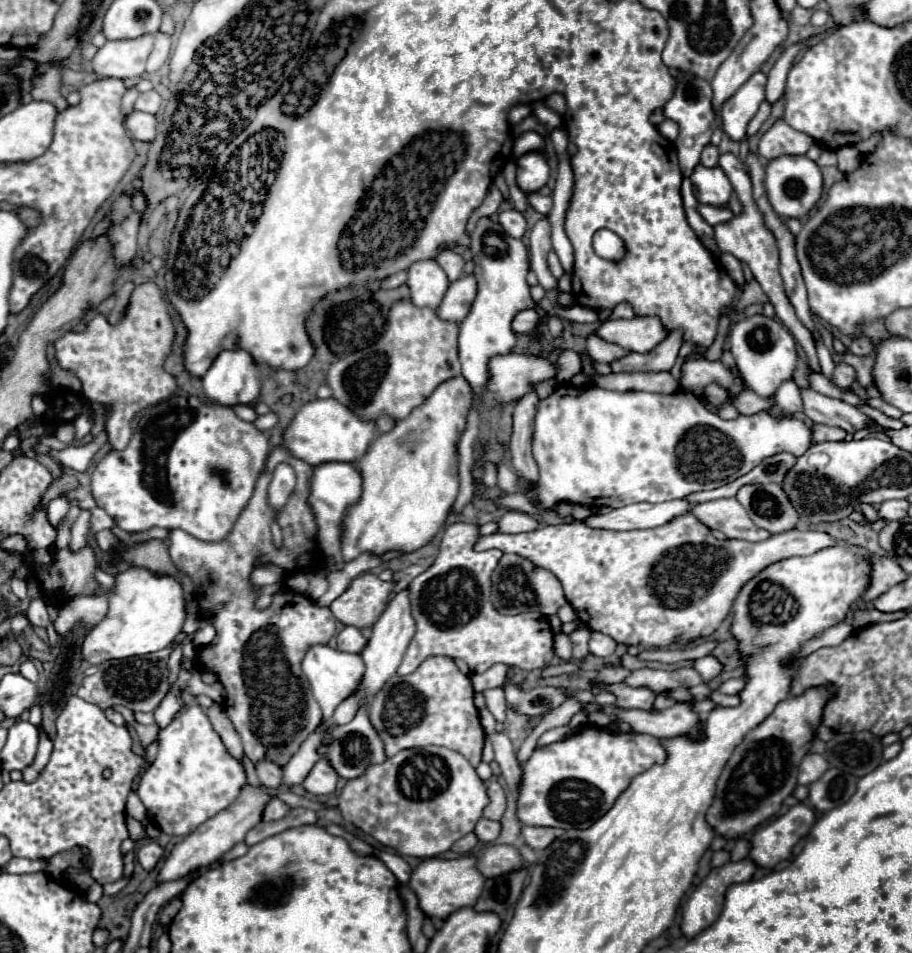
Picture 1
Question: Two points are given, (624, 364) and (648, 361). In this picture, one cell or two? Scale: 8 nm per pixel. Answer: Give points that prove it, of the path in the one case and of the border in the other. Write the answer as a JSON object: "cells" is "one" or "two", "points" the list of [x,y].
{"cells":"one","points":[[636,361]]}

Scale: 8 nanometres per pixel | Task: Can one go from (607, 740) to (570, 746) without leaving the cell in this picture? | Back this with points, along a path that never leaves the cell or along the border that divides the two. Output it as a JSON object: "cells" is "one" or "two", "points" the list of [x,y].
{"cells":"one","points":[[590,750],[574,741]]}

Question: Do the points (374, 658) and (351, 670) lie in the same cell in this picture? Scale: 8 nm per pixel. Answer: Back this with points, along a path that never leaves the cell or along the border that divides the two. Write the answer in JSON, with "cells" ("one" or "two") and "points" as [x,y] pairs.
{"cells":"two","points":[[329,720],[332,719],[337,707],[345,699],[354,695],[361,686],[366,667],[360,654]]}

